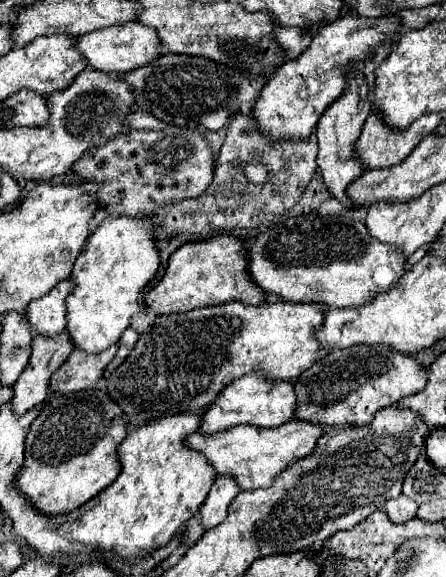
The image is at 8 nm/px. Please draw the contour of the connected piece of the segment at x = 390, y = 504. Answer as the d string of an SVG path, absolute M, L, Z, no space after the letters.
M398 496L396 500L388 500L382 504L382 510L394 520L394 522L406 522L410 518L416 516L418 504L414 504L410 498L406 496Z

